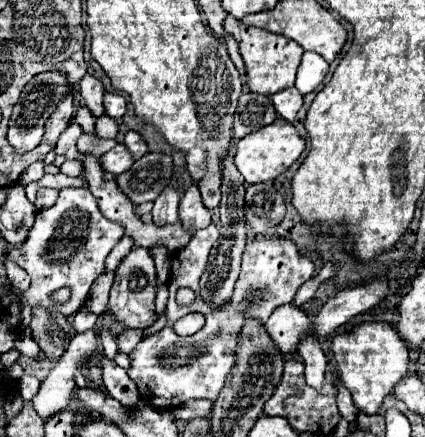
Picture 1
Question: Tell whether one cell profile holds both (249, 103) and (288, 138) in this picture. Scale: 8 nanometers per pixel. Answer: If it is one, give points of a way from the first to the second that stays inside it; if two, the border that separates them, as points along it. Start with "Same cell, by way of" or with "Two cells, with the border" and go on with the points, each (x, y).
Two cells, with the border (235, 140), (248, 137), (251, 133), (260, 130), (260, 128), (264, 128), (264, 126), (272, 124), (274, 120), (277, 120), (278, 116)

